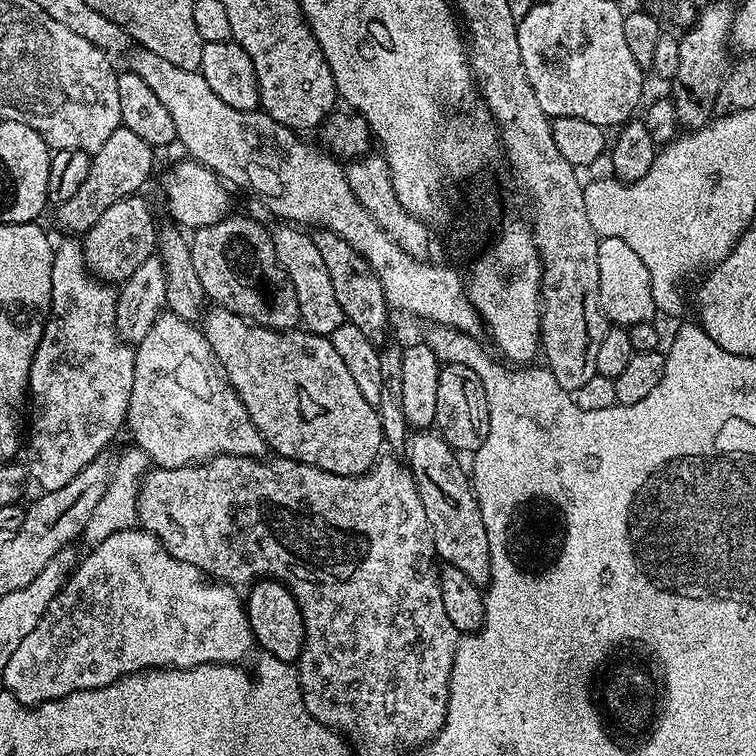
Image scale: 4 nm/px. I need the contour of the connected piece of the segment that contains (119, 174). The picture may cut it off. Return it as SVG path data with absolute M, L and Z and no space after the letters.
M123 126L116 128L114 134L106 138L102 150L91 153L90 174L86 174L86 182L82 182L82 187L70 197L70 202L59 205L55 209L57 222L68 231L65 233L89 232L94 222L102 218L102 213L109 206L114 206L114 202L139 193L140 187L152 176L152 156L154 149L146 142L142 142L138 134L133 134Z

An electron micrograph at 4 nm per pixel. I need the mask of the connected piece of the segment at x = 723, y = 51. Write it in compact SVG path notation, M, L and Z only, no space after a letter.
M708 4L695 13L687 29L688 33L680 36L678 50L678 74L670 82L670 95L674 110L678 110L678 122L681 129L695 130L712 123L716 116L714 98L718 98L718 86L726 78L730 67L730 37L732 35L733 5Z

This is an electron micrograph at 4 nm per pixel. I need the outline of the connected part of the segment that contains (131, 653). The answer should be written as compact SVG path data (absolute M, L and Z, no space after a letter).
M139 526L127 528L118 534L110 534L110 538L106 538L106 542L95 545L89 552L92 553L85 560L83 557L76 567L72 569L71 576L65 579L64 589L56 595L54 602L50 602L50 606L46 610L46 614L42 614L38 626L34 626L34 630L30 630L30 634L26 634L26 638L22 638L18 650L14 650L10 662L6 665L6 670L2 674L2 680L5 680L6 683L14 683L17 676L20 680L80 680L76 682L112 684L115 680L121 680L123 676L132 676L136 672L145 670L198 668L203 664L239 665L241 663L240 659L251 648L254 648L250 622L248 621L245 605L242 603L241 593L239 596L236 593L239 591L233 585L213 582L190 562L182 562L178 558L171 556L157 536L150 535Z

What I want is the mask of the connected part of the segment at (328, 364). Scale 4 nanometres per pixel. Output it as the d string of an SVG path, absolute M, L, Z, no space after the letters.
M219 306L209 307L207 311L203 313L202 331L204 337L210 342L210 346L218 358L218 362L224 367L224 372L228 376L232 388L238 394L238 398L241 402L246 406L249 418L251 418L254 422L254 426L262 434L265 445L267 445L271 451L273 448L273 450L276 451L273 453L275 453L277 457L285 460L297 460L303 464L309 464L315 468L326 470L330 474L338 474L339 476L361 476L376 463L378 457L381 455L382 449L385 447L384 431L380 425L380 414L377 405L366 402L366 398L362 398L362 390L358 390L358 386L354 382L354 377L350 374L350 370L346 370L346 362L342 362L338 350L334 350L334 346L329 337L319 336L307 330L264 328L260 324L253 324L250 320L243 320L238 314L234 314L230 310Z

